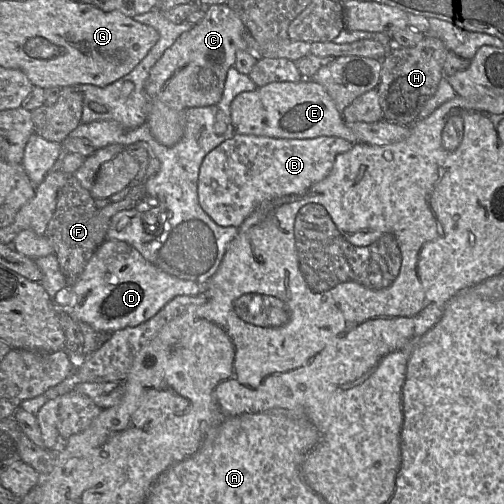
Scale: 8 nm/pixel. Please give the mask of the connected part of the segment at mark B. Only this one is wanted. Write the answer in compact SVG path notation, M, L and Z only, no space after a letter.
M235 133L204 157L198 177L199 204L216 224L238 228L263 201L309 190L328 176L337 156L352 148L351 142L334 136L283 139Z

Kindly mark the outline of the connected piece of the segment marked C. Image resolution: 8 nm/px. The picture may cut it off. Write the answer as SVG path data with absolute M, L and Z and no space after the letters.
M226 3L205 7L204 18L182 33L151 68L145 82L149 98L178 111L217 104L224 91L227 71L234 66L236 51L248 49L245 31L242 20Z

